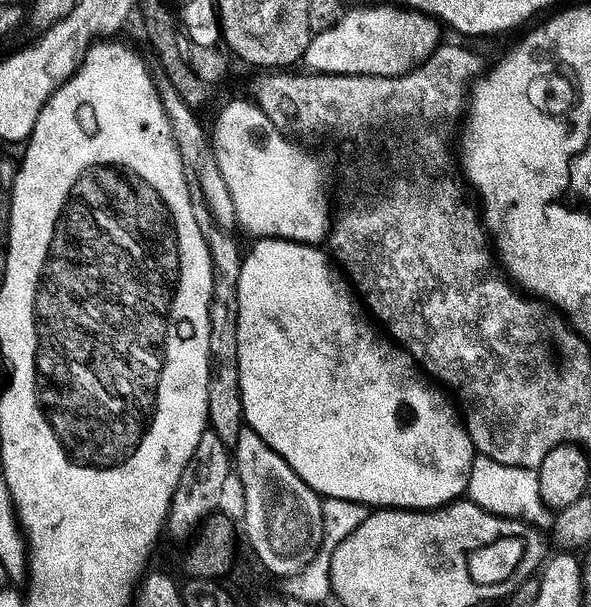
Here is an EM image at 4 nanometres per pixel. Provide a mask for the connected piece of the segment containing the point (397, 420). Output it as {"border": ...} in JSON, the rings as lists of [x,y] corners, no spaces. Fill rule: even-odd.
{"border":[[[256,240],[253,245],[252,252],[250,248],[244,258],[242,274],[236,287],[234,309],[236,363],[240,365],[240,389],[247,427],[257,432],[266,442],[266,446],[273,448],[294,469],[298,478],[302,478],[302,482],[306,482],[306,486],[310,486],[321,498],[362,504],[369,510],[403,508],[406,512],[431,512],[437,508],[447,508],[449,504],[455,504],[467,493],[468,483],[472,477],[472,467],[478,458],[478,453],[472,445],[465,421],[454,407],[453,401],[444,400],[445,393],[439,387],[429,383],[416,361],[373,323],[369,313],[354,295],[345,277],[334,267],[329,253],[323,247],[295,244],[289,240]]]}

